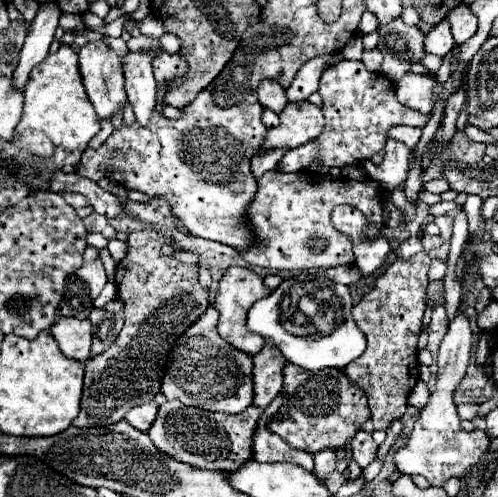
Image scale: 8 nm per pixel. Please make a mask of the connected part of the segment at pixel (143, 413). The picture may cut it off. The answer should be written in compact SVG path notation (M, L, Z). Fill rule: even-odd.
M146 403L146 405L134 407L130 413L126 413L126 421L140 431L148 431L152 427L152 421L156 419L156 413L158 413L158 405Z

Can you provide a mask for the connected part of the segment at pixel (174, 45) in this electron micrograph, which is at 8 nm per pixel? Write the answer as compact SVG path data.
M172 33L162 35L160 41L158 41L158 45L160 45L162 51L168 51L168 53L178 53L180 51L180 39L174 37Z

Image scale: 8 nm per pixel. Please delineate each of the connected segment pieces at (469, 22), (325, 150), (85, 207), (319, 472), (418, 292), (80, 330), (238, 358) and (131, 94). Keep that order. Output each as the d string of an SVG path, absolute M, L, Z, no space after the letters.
M458 5L456 9L452 9L452 13L448 15L448 21L452 25L452 35L458 45L468 41L478 29L476 15L468 9L468 5Z
M340 61L328 67L320 79L318 93L324 99L322 111L326 117L326 125L314 141L288 151L278 163L278 173L296 173L304 169L314 157L320 157L326 167L362 165L374 153L384 149L386 131L390 127L424 127L428 121L428 115L400 105L394 95L394 83L382 73L370 73L360 61Z
M64 191L62 197L76 209L76 213L78 213L80 217L86 217L86 215L92 213L92 205L88 205L88 199L86 199L84 195L80 197L80 193L68 193L68 191Z
M322 449L322 453L314 453L314 475L324 481L324 475L334 471L336 467L336 451L334 449Z
M416 253L410 259L402 259L402 255L398 255L376 281L376 287L352 309L354 321L366 333L368 347L344 369L344 373L350 381L364 389L374 429L386 429L394 419L404 415L408 393L418 381L418 335L426 311L428 267L428 253Z
M58 317L56 323L50 327L50 331L66 357L74 357L78 361L86 361L90 357L90 345L92 345L90 319Z
M208 307L206 313L176 341L172 349L172 359L162 379L162 393L168 399L178 399L190 407L236 415L250 407L254 401L252 355L240 353L222 337L218 337L216 325L218 313L214 307Z
M128 51L122 63L126 95L134 107L136 121L146 125L156 107L156 81L152 75L152 53Z

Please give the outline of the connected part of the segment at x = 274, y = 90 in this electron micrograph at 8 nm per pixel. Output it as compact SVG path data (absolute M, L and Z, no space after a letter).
M264 79L260 83L260 87L256 89L256 97L264 109L270 109L274 113L282 113L282 109L288 105L286 91L272 79Z

